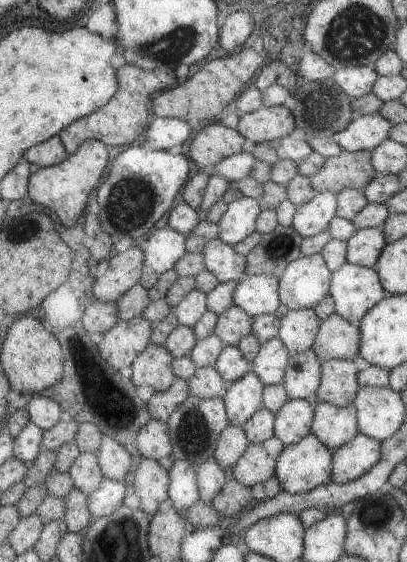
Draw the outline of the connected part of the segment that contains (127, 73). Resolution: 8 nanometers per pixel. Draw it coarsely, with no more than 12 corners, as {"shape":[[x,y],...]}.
{"shape":[[125,64],[116,90],[58,132],[68,155],[89,139],[136,143],[150,98],[176,84],[173,71]]}

